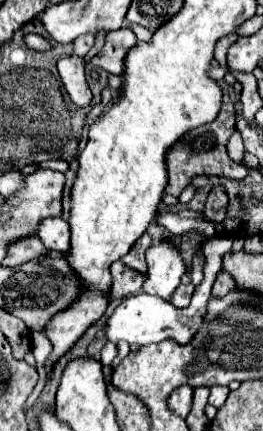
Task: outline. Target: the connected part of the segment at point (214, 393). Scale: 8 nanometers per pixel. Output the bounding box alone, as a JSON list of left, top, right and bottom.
[208,386,230,408]

